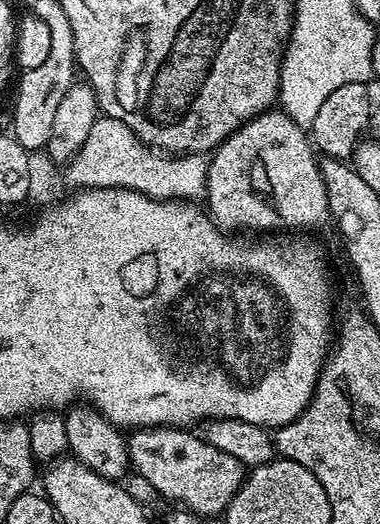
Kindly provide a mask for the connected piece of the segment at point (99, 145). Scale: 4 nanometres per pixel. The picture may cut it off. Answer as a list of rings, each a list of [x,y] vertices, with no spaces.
[[[99,117],[91,125],[86,141],[71,160],[72,167],[82,188],[128,187],[130,191],[141,191],[150,197],[181,197],[188,187],[200,188],[207,178],[204,154],[185,153],[180,157],[170,157],[158,153],[142,143],[123,120],[108,117]]]

